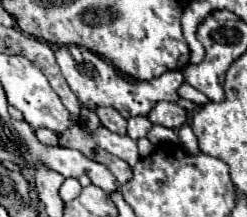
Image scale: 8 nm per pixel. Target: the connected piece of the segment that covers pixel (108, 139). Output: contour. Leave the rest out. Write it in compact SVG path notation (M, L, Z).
M99 126L91 136L93 136L93 140L95 140L103 150L107 150L109 154L115 154L117 158L125 160L129 166L135 166L137 160L141 158L141 156L139 156L139 150L137 150L137 142L131 140L129 136L113 134L113 132L109 132L107 128L103 128L103 126Z

